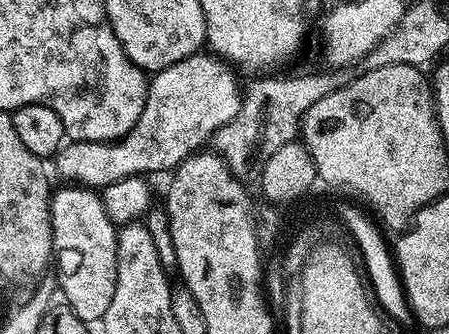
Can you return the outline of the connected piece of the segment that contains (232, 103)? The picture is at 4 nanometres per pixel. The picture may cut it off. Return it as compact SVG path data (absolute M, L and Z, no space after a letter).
M199 52L157 71L149 79L140 120L117 142L67 141L53 159L67 183L82 188L101 188L135 176L151 176L161 170L173 171L185 158L201 151L219 128L227 126L242 107L243 91L238 90L234 73L221 59Z

